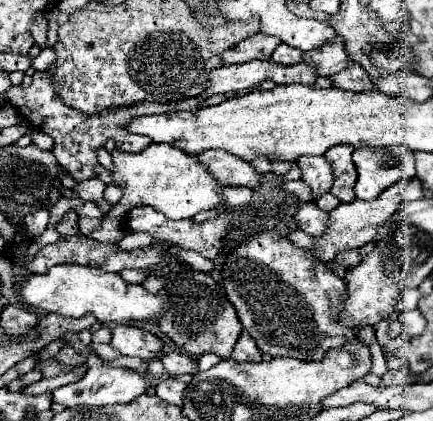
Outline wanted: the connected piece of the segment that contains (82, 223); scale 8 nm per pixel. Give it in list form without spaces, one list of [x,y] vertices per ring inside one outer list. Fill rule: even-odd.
[[[78,215],[80,233],[85,236],[90,234],[101,224],[102,219],[82,217]]]

